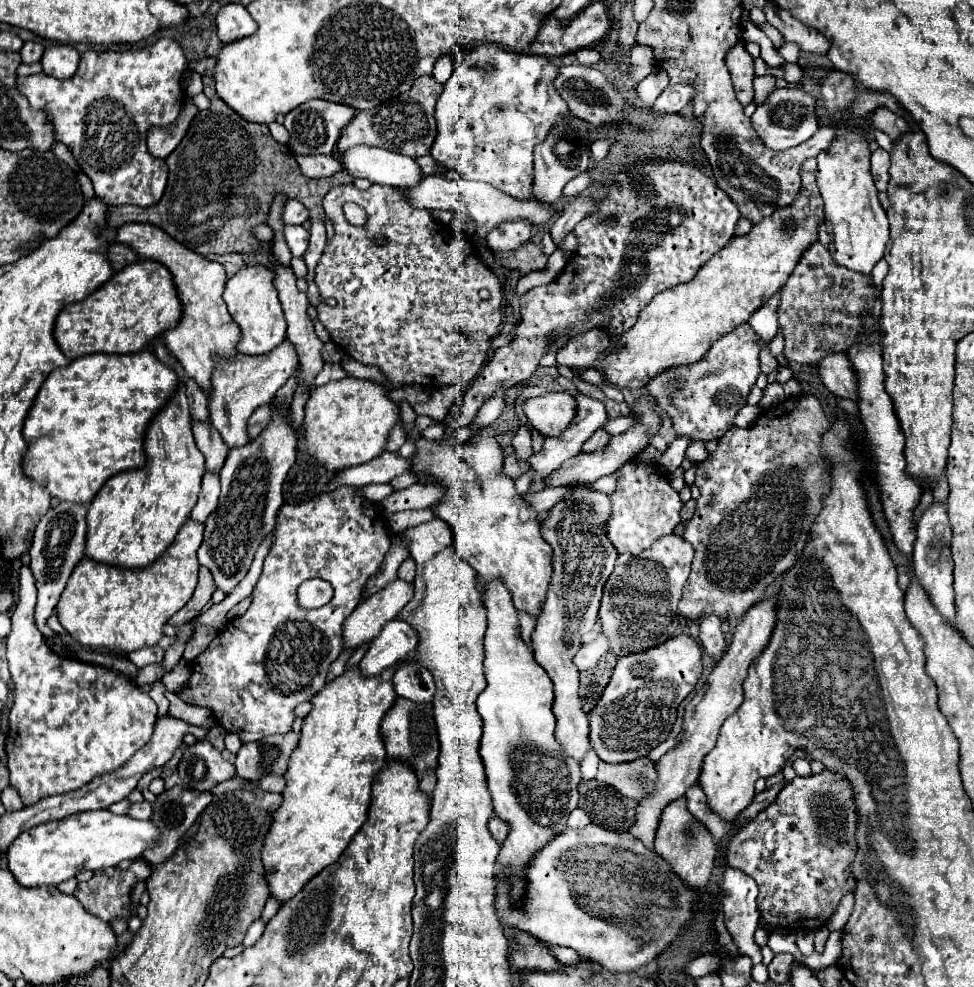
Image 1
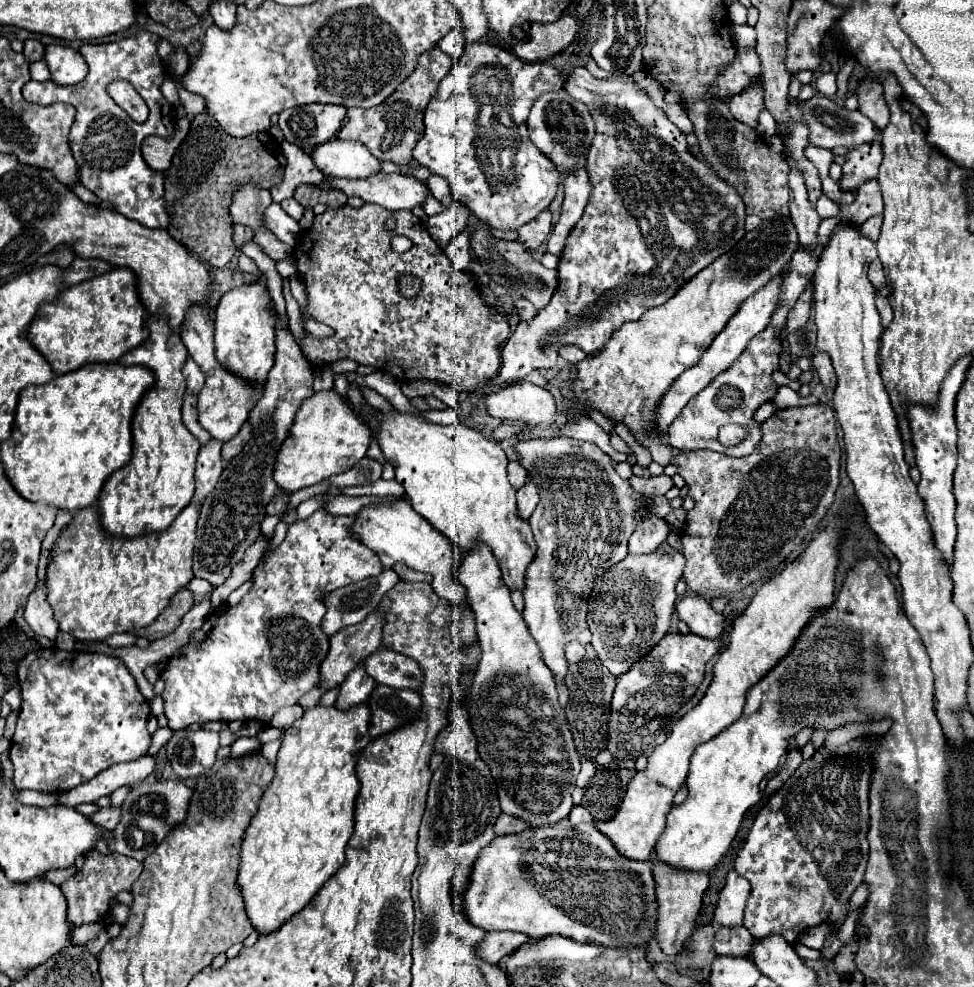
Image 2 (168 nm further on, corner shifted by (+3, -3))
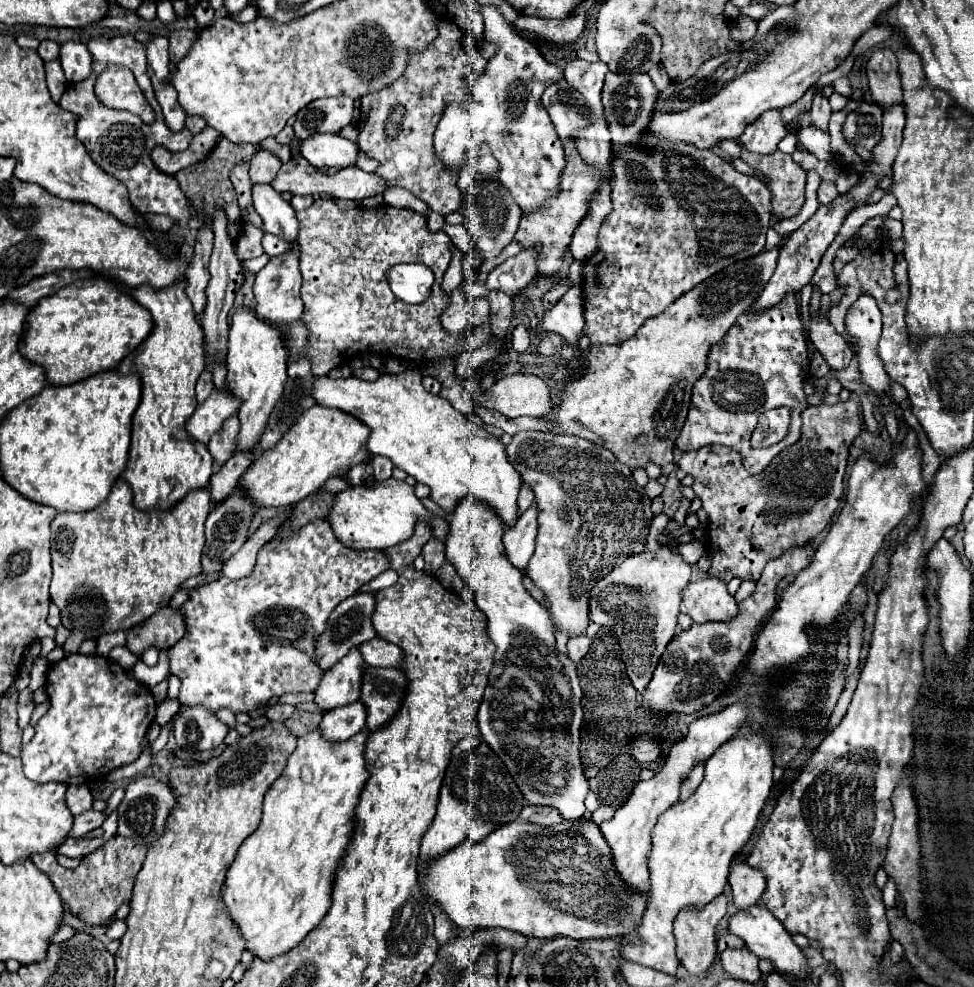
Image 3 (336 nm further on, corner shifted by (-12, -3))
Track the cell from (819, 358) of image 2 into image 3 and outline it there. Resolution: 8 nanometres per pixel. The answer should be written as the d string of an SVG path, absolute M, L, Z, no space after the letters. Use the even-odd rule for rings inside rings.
M821 313L817 317L811 317L809 339L815 345L815 349L819 349L819 353L825 357L831 369L839 371L849 367L853 359L853 349Z

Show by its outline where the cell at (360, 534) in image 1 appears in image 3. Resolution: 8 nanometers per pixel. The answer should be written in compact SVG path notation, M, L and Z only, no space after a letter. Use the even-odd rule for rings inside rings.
M315 519L293 537L263 545L249 577L229 581L221 575L217 581L195 587L181 607L185 613L187 633L169 649L171 673L181 677L183 683L179 701L187 707L207 707L211 713L231 709L237 715L251 713L253 709L267 705L273 697L281 697L285 693L313 693L325 673L315 661L315 639L325 631L331 611L343 599L357 593L365 583L383 571L389 571L389 563L391 561L385 551L357 551L345 547L335 537L327 519Z

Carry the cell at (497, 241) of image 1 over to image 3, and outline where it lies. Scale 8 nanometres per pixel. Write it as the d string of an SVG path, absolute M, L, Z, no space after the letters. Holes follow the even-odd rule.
M481 5L479 13L483 15L483 23L485 23L485 31L483 31L485 41L493 43L497 47L497 51L487 61L485 71L477 77L477 81L471 89L471 99L467 103L457 101L457 103L451 103L445 107L441 121L437 125L435 137L433 137L433 147L435 147L435 153L439 155L439 161L449 171L455 171L457 175L461 175L467 169L467 171L471 171L475 185L483 187L483 185L487 185L487 179L481 173L473 173L473 167L477 163L477 157L481 155L481 147L487 145L491 155L501 165L499 181L497 181L499 187L507 189L511 193L511 197L515 197L515 203L521 207L523 213L537 211L539 207L543 207L543 203L547 199L551 199L551 195L559 193L559 175L563 173L563 167L567 165L563 143L559 143L553 123L551 123L547 111L543 111L543 105L539 103L543 91L551 83L557 83L559 79L563 79L563 69L553 63L547 63L543 59L543 55L539 53L539 49L531 41L517 35L513 31L513 25L501 15L501 11L495 5Z

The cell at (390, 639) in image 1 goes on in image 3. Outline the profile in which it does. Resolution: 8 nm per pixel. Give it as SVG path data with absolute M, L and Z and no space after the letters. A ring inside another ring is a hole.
M361 699L355 703L349 703L347 707L337 707L333 711L327 711L323 715L323 721L319 729L323 731L325 739L349 739L355 733L365 729L367 719L367 707Z

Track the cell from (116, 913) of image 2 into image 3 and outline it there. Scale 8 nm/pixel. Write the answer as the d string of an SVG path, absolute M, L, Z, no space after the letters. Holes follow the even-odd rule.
M125 919L114 920L107 928L106 935L112 939L120 939L127 931Z

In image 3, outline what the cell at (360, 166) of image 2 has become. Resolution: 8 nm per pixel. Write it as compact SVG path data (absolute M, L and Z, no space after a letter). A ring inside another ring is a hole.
M315 135L301 141L301 155L313 167L351 167L357 163L359 145L341 135Z

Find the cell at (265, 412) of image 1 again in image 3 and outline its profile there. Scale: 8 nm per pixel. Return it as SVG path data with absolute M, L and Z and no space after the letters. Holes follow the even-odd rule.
M239 451L235 453L215 475L211 475L211 495L215 501L223 501L225 495L229 495L237 483L239 477L247 471L247 467L253 463L253 451Z

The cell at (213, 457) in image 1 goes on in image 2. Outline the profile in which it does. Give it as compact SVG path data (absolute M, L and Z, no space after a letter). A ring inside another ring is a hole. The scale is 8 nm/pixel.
M186 393L186 395L184 395L182 421L184 421L184 425L190 429L190 433L196 435L196 439L198 439L202 445L208 443L210 435L198 425L198 419L196 419L196 395L192 395L192 393Z

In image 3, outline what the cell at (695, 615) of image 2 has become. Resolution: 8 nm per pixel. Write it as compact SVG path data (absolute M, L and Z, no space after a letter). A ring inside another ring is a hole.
M707 577L687 585L683 591L681 613L687 613L695 623L727 623L739 613L739 605L719 579Z

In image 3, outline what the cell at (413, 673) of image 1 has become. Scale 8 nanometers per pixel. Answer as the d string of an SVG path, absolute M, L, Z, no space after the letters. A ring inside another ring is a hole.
M375 637L371 641L365 641L359 645L363 659L371 665L371 667L385 667L385 669L403 669L403 659L405 653L393 645L383 641L381 637Z

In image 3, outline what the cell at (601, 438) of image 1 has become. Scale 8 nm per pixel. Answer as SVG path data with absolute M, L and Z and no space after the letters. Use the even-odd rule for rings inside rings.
M521 431L513 435L511 445L507 445L507 455L521 473L523 481L533 487L535 501L539 505L537 547L525 573L545 593L547 611L555 629L567 633L569 637L583 635L591 623L587 595L591 595L595 581L607 575L607 571L623 559L645 551L645 539L653 521L651 499L645 495L645 489L635 483L627 465L619 463L619 459L615 459L615 455L611 455L605 447L599 447L587 439L541 431Z

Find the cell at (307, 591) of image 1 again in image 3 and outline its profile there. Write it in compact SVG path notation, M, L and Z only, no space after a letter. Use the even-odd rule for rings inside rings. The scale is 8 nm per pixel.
M369 591L369 593L355 593L351 597L347 597L345 601L341 601L335 611L329 615L329 621L327 621L327 627L325 627L325 633L317 639L317 653L315 653L315 659L317 663L321 665L321 669L331 669L341 657L345 657L349 653L351 647L359 645L359 643L365 643L367 639L373 639L377 633L373 629L373 623L371 623L371 615L375 613L375 591Z

